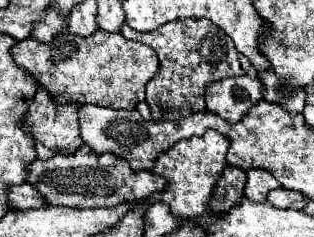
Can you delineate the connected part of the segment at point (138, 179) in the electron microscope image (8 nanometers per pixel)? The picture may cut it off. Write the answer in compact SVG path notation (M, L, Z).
M86 144L78 148L74 156L52 156L50 160L34 160L30 164L30 184L34 184L46 196L48 204L54 206L74 206L74 208L94 208L94 206L118 206L122 202L146 200L156 192L166 188L166 178L152 172L134 172L128 164L118 160L110 168L98 166L96 152L90 152Z

